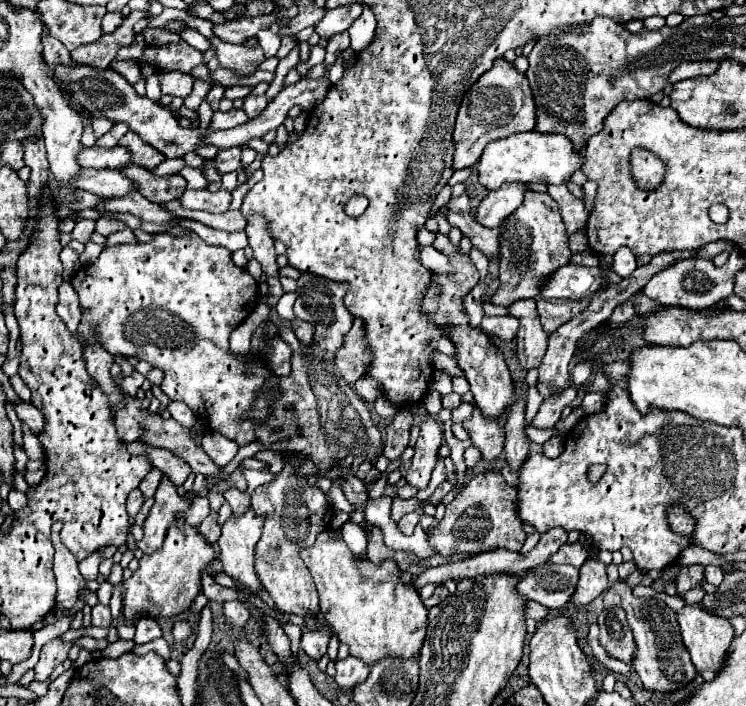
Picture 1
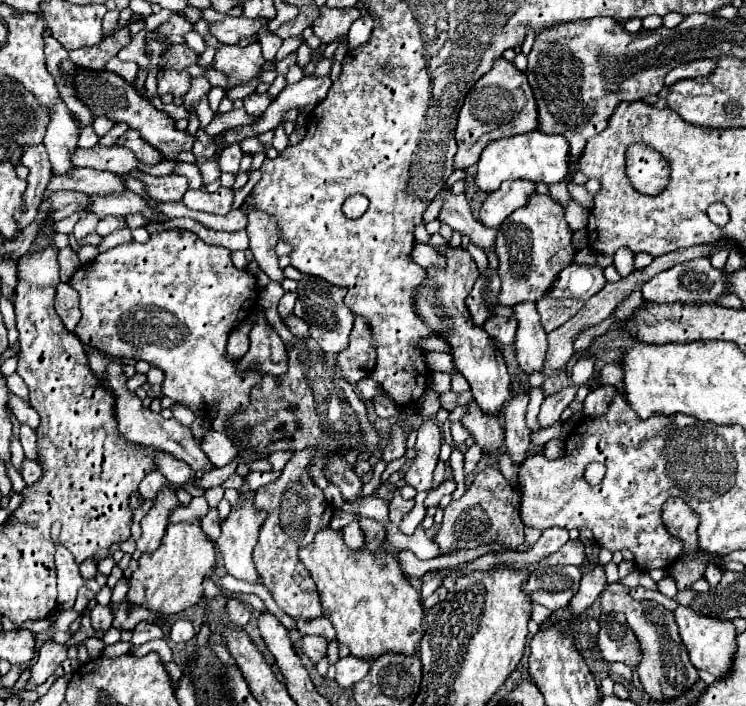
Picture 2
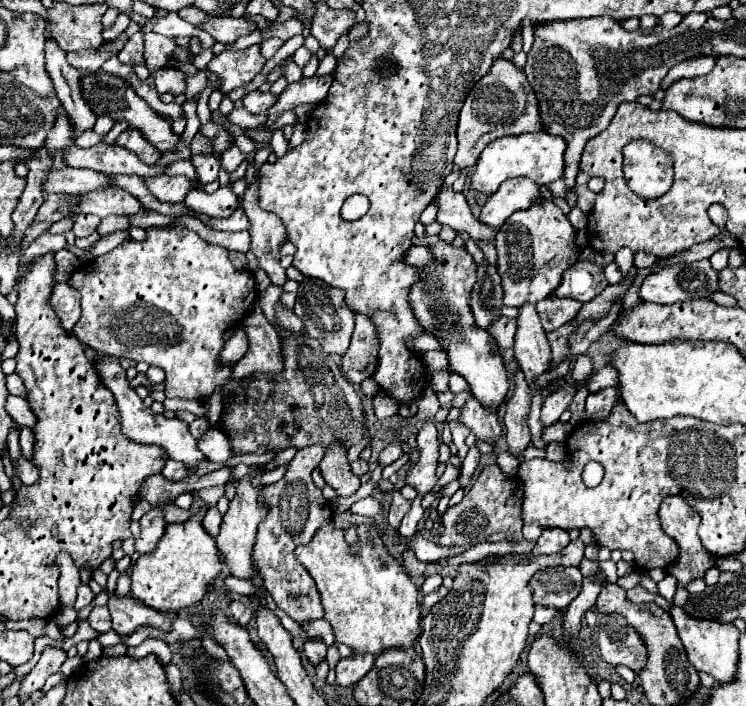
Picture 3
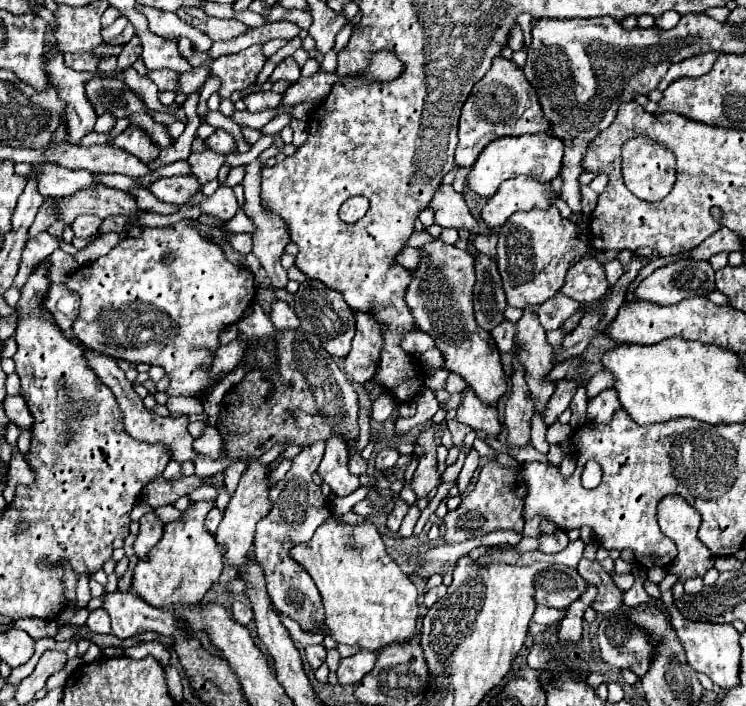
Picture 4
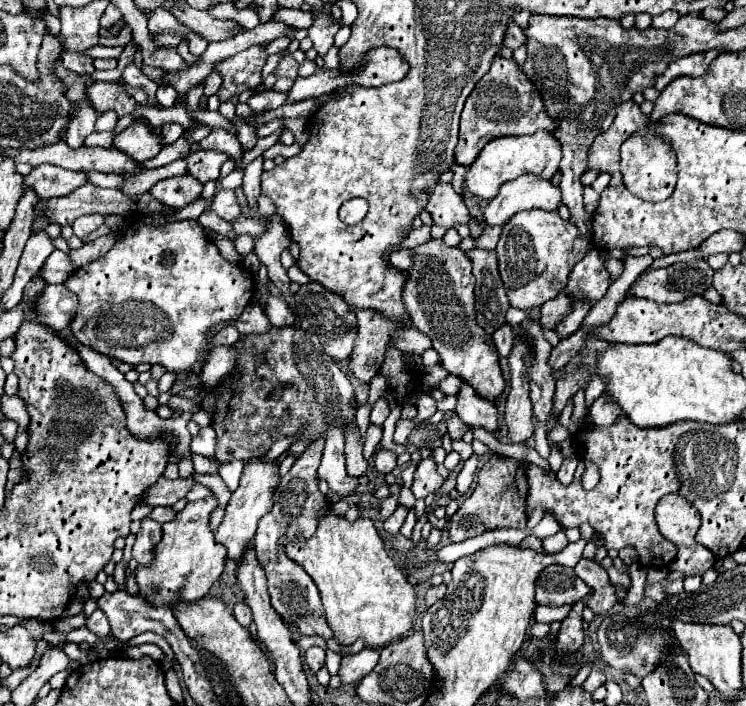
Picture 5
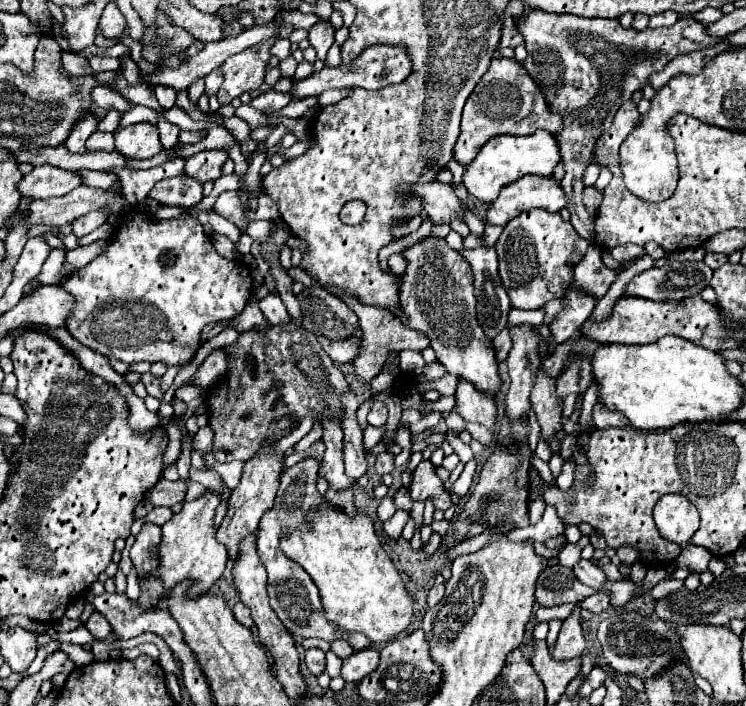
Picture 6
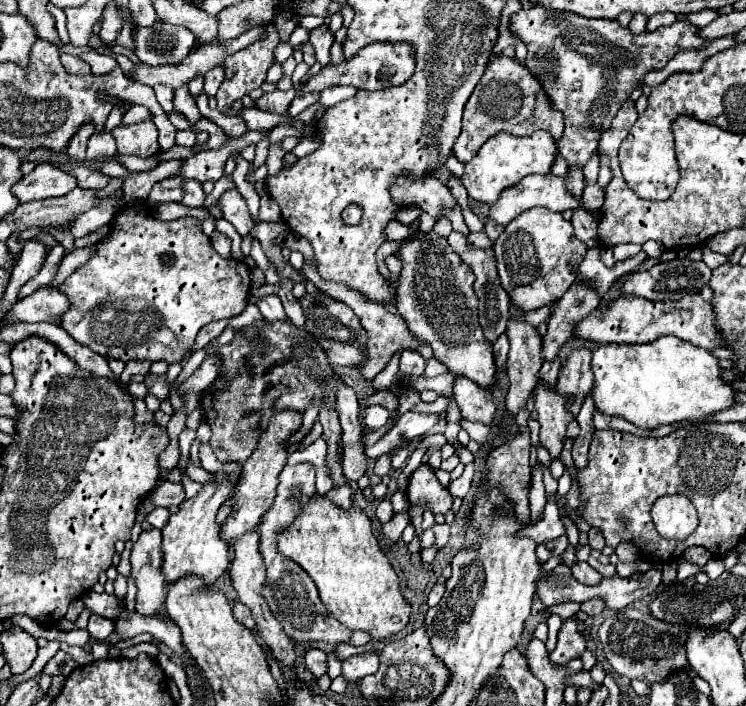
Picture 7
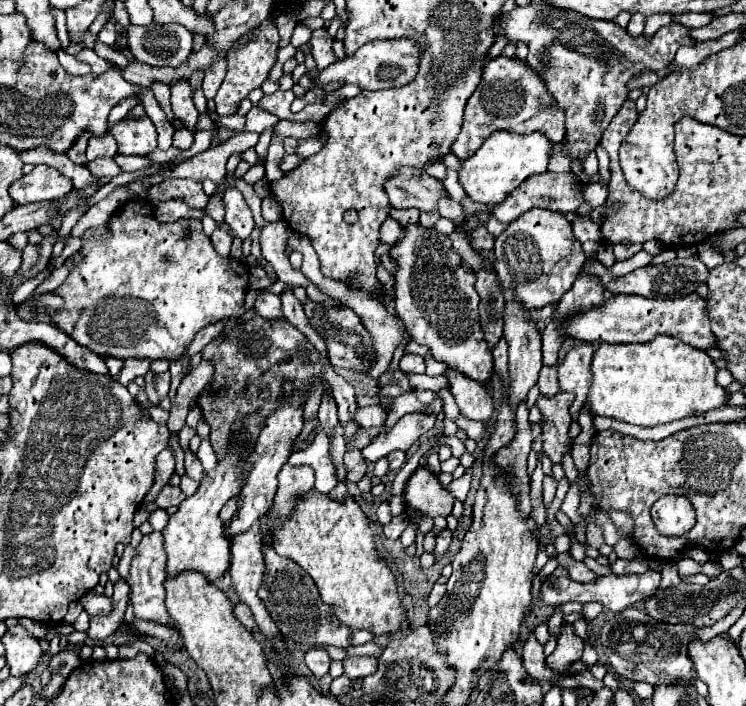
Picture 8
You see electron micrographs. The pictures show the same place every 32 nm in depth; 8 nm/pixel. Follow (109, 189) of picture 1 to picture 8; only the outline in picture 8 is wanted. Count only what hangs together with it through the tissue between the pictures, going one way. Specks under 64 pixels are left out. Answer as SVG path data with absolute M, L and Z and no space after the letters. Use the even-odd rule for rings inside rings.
M36 166L10 186L10 196L18 204L32 204L40 200L56 200L72 190L72 182L50 166Z

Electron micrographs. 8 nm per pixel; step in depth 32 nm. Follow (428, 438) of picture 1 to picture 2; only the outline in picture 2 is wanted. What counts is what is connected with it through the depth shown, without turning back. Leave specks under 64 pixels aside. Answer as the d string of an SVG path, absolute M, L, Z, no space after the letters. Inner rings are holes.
M426 420L418 428L418 442L416 442L416 458L406 472L404 480L418 492L432 488L432 472L438 464L438 452L442 446L440 428L434 420Z

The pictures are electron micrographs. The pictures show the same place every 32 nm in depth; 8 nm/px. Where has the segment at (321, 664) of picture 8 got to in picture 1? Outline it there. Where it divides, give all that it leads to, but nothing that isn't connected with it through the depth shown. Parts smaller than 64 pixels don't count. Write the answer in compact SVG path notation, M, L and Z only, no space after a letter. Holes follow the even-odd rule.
M306 616L306 626L308 630L302 634L302 648L304 652L312 658L312 660L320 660L324 654L326 654L326 648L328 648L328 642L330 642L330 634L328 630L320 630L320 632L314 632L312 626L314 626L314 616Z

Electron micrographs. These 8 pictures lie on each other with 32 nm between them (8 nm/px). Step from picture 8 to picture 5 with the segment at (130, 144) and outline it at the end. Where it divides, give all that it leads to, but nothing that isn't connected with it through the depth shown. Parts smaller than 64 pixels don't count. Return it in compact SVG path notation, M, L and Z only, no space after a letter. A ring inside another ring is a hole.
M134 122L132 126L114 136L114 148L142 162L154 158L162 150L162 144L152 126L144 122Z

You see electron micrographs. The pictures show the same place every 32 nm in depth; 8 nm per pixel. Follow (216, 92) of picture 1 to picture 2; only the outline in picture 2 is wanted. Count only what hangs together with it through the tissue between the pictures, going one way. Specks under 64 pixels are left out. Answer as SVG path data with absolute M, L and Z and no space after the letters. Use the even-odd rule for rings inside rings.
M212 87L207 95L210 108L213 112L218 111L219 104L225 96L225 90L222 87Z

